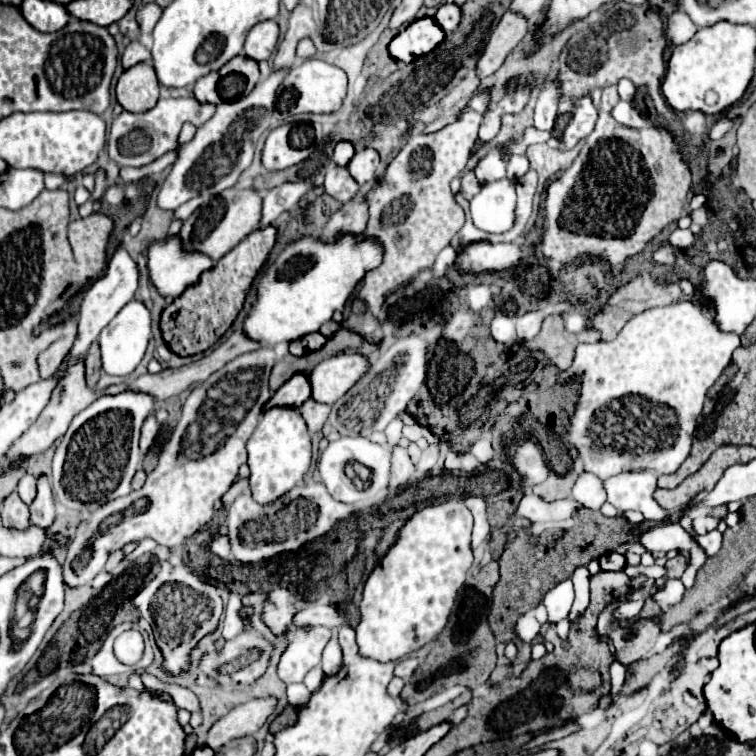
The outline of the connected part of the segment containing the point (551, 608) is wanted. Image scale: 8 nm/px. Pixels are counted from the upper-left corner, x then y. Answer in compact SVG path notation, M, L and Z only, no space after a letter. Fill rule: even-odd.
M563 580L555 588L551 588L543 598L543 604L547 606L549 622L555 624L555 622L567 618L571 606L573 606L573 600L575 600L575 592L573 592L571 580Z

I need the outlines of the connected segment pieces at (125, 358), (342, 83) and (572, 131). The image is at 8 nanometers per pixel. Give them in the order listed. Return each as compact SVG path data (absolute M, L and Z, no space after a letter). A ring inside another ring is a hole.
M131 300L119 314L101 330L99 344L103 356L103 370L111 376L127 376L131 374L137 364L143 360L147 344L151 338L151 312L141 300Z
M309 58L289 70L289 74L283 78L279 90L277 90L277 110L295 116L303 112L313 112L313 114L325 114L333 112L341 106L343 98L347 92L347 76L341 68L331 66L327 62L321 62L317 58Z
M583 94L579 98L573 98L571 102L573 102L575 110L573 110L573 116L559 138L561 150L571 150L579 140L587 138L595 126L595 120L597 120L597 108L593 104L591 94Z

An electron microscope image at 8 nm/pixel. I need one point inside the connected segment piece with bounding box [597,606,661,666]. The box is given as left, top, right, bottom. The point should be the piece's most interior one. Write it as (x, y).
(631, 643)

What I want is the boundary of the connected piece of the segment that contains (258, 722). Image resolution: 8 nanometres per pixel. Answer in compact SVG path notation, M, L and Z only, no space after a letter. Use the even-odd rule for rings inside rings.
M257 698L257 700L249 700L245 704L239 704L229 714L225 714L221 720L217 720L209 728L207 738L203 742L199 742L197 746L211 746L211 750L217 752L221 746L225 746L225 742L229 742L233 738L251 736L265 724L265 720L273 708L275 708L273 698L265 698L265 700Z

